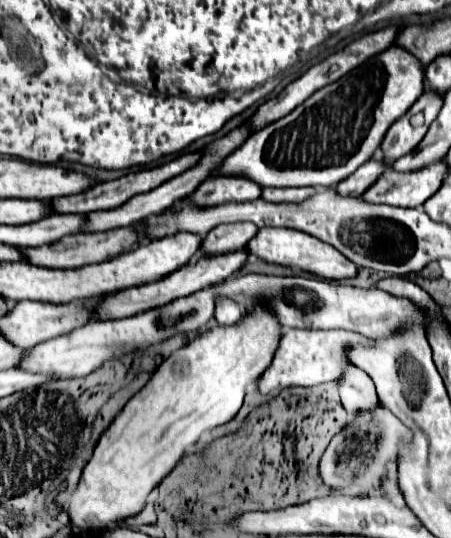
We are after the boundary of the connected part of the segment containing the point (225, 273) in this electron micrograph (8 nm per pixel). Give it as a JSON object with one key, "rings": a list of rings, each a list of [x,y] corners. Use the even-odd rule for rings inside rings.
{"rings":[[[236,251],[236,253],[222,255],[222,257],[202,257],[196,263],[184,265],[182,269],[174,271],[172,275],[168,275],[168,277],[164,277],[160,281],[154,281],[154,283],[148,283],[148,285],[142,285],[142,287],[130,287],[130,289],[118,291],[116,295],[106,297],[104,303],[98,309],[98,315],[100,315],[100,319],[122,319],[122,317],[132,317],[136,313],[166,305],[168,301],[174,301],[178,297],[196,293],[198,289],[204,289],[204,287],[210,287],[210,285],[216,285],[216,283],[224,281],[224,279],[228,279],[234,271],[238,271],[244,265],[246,257],[248,257],[246,251]]]}

